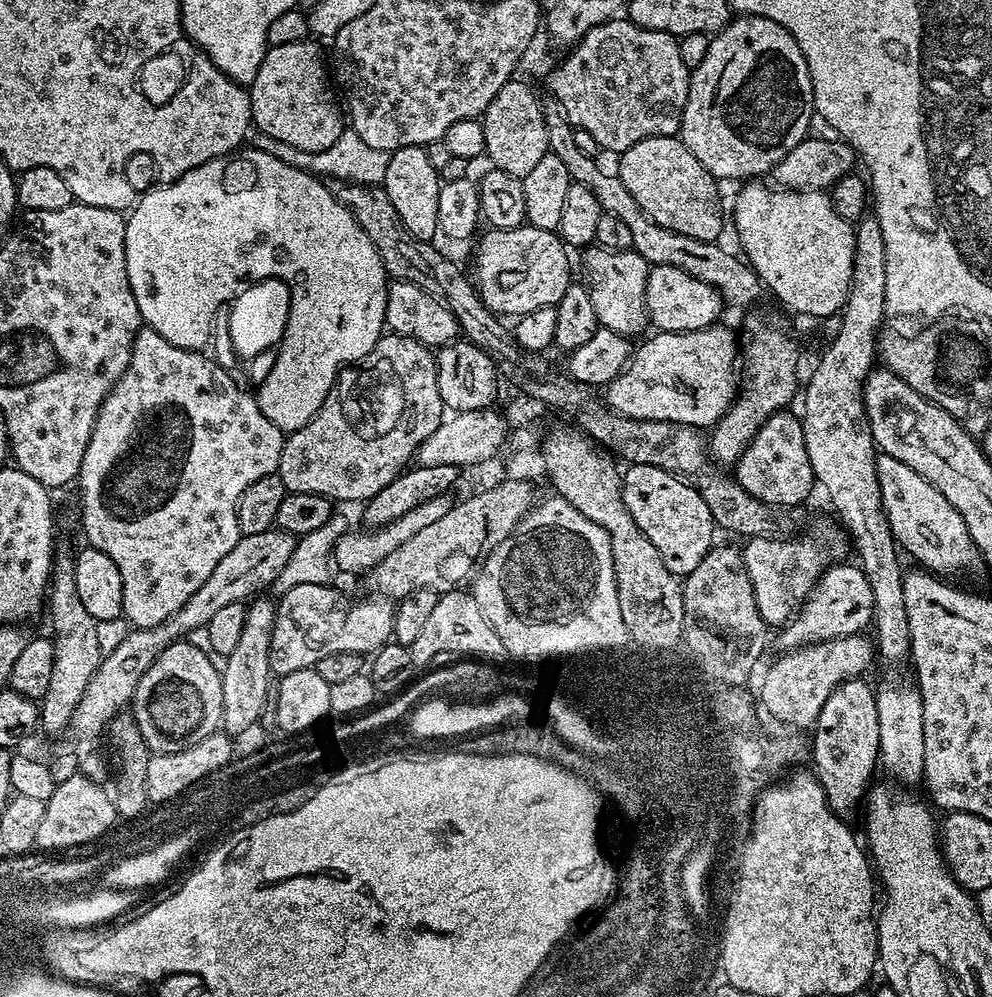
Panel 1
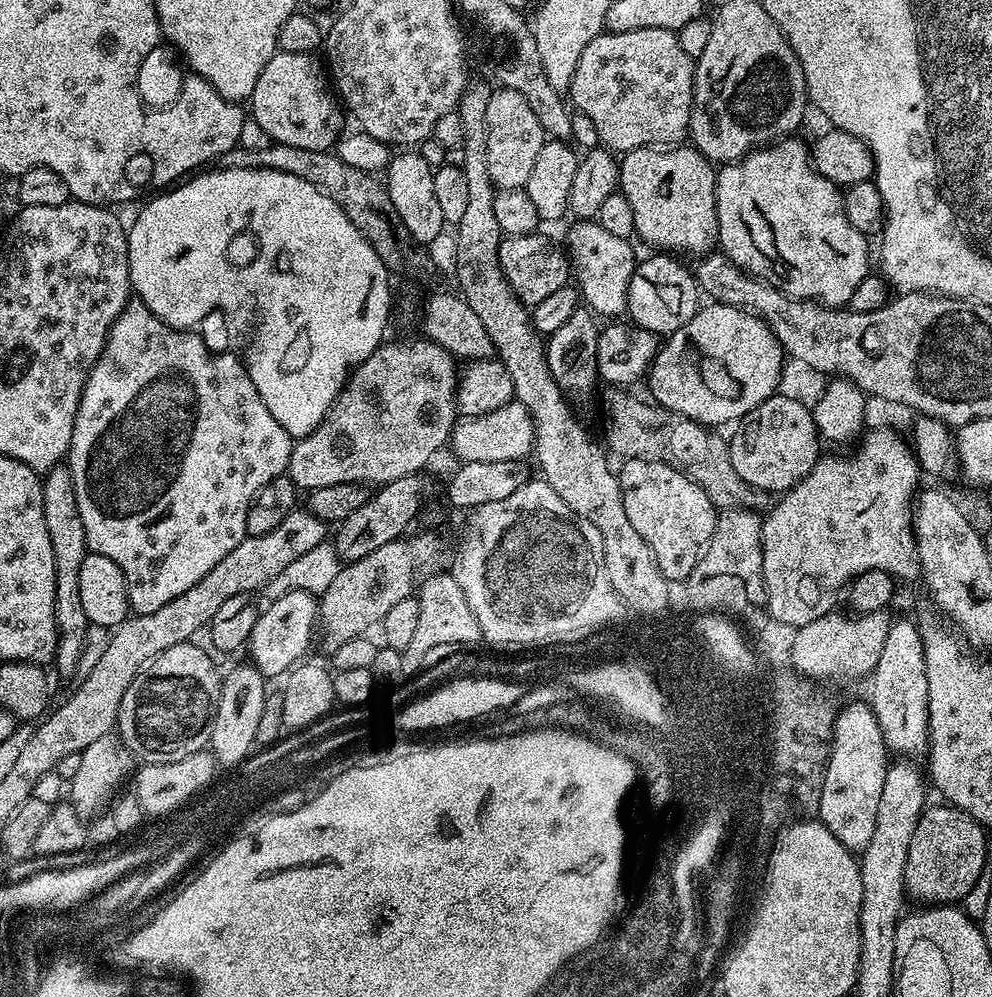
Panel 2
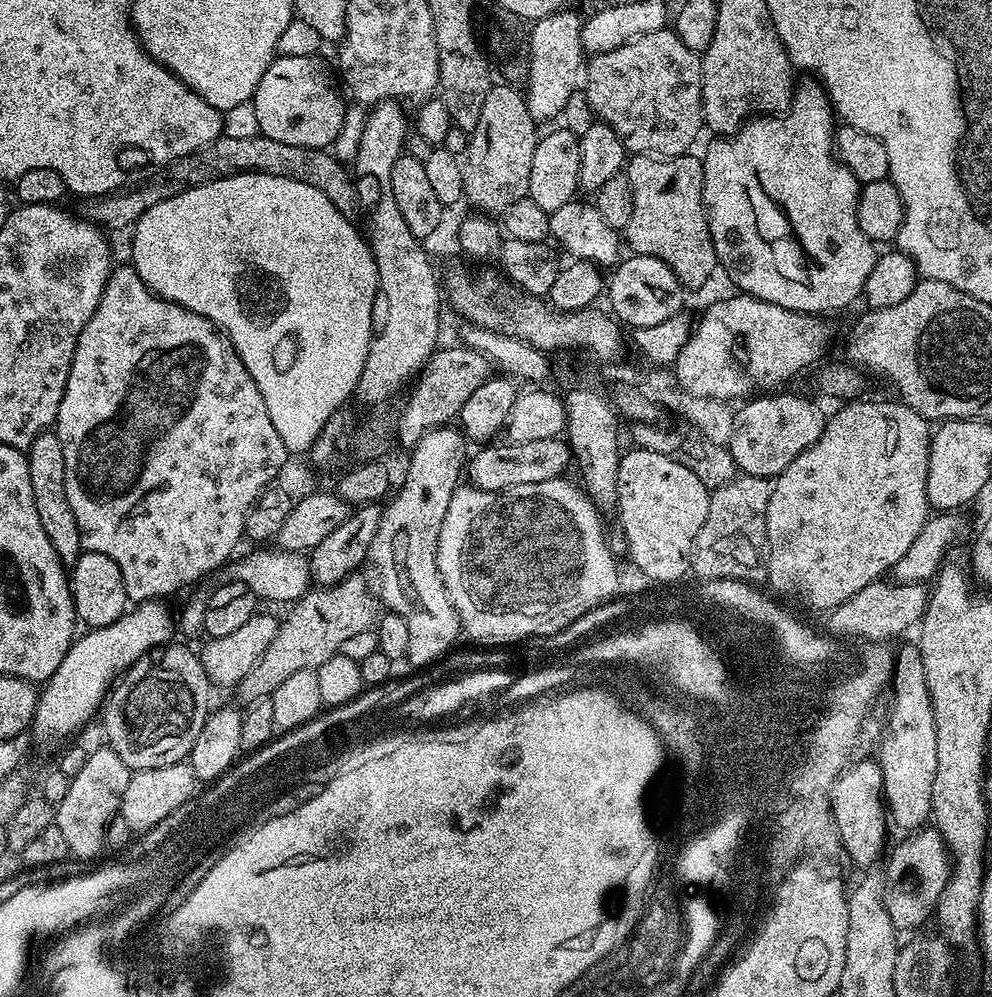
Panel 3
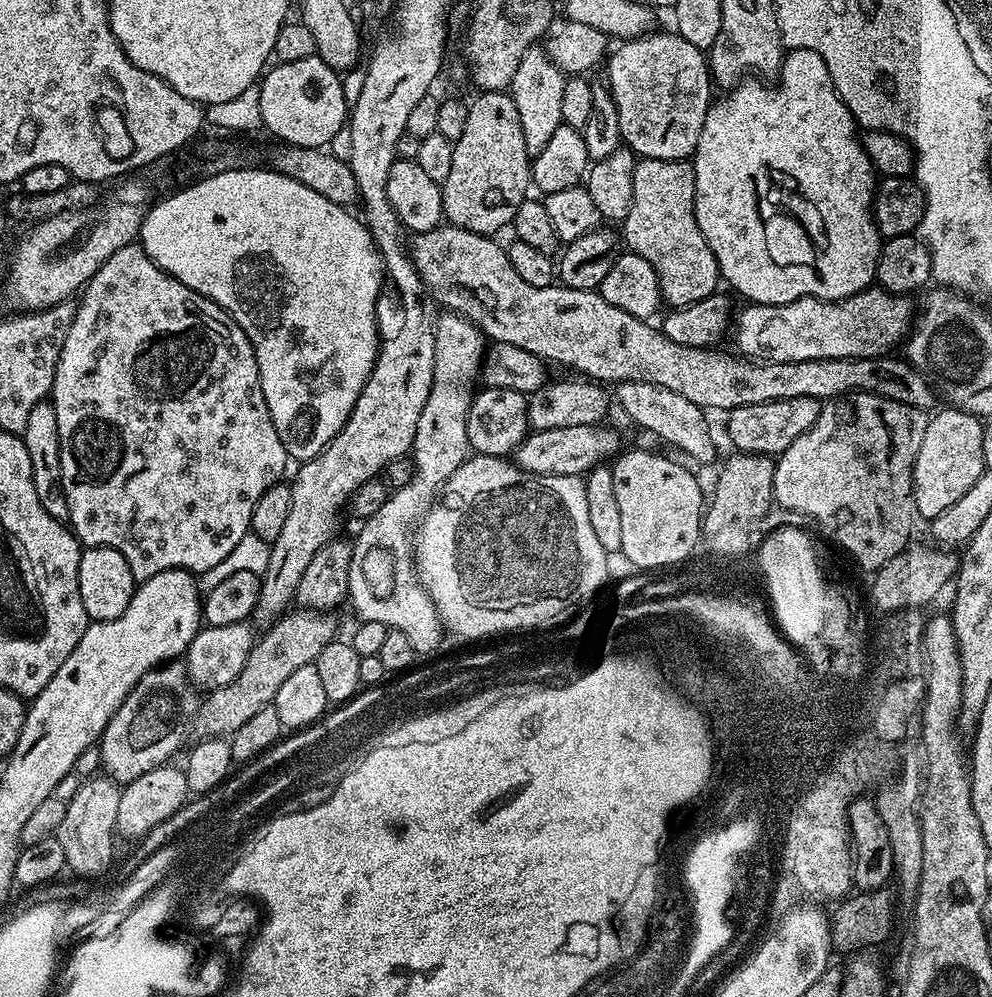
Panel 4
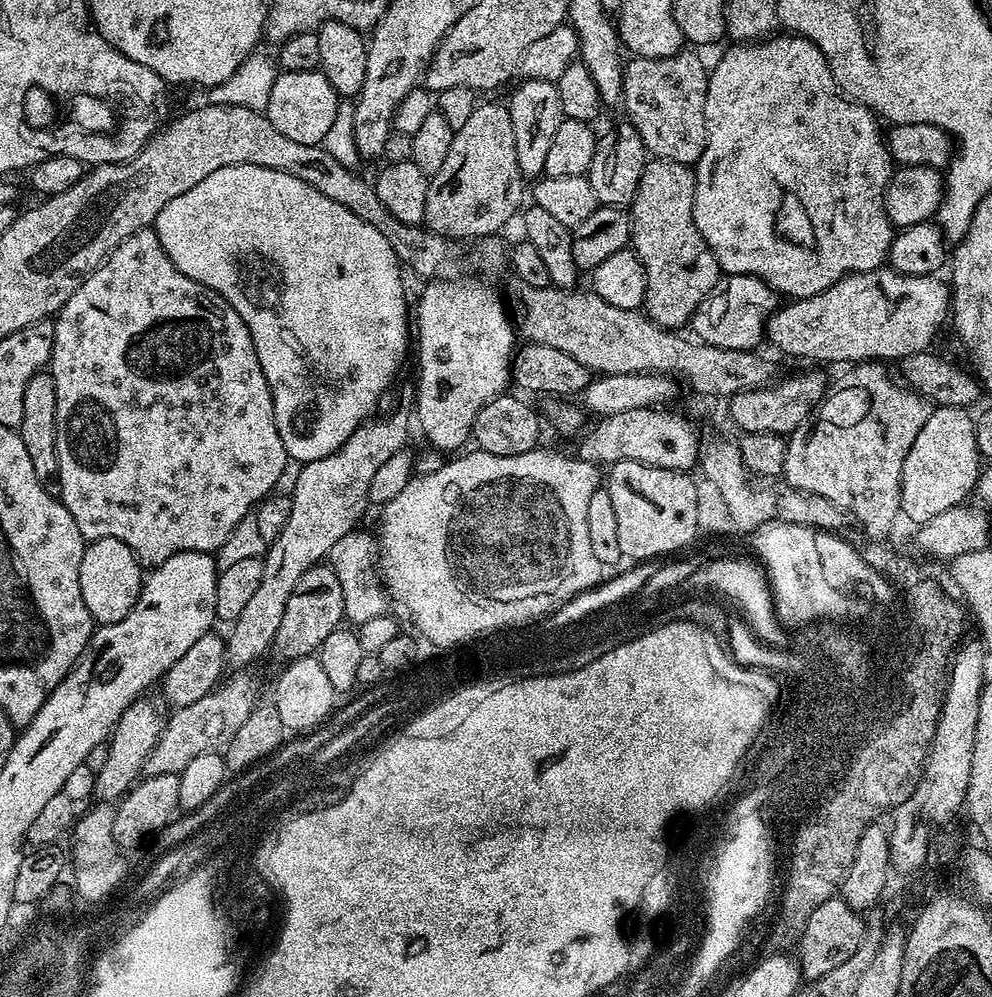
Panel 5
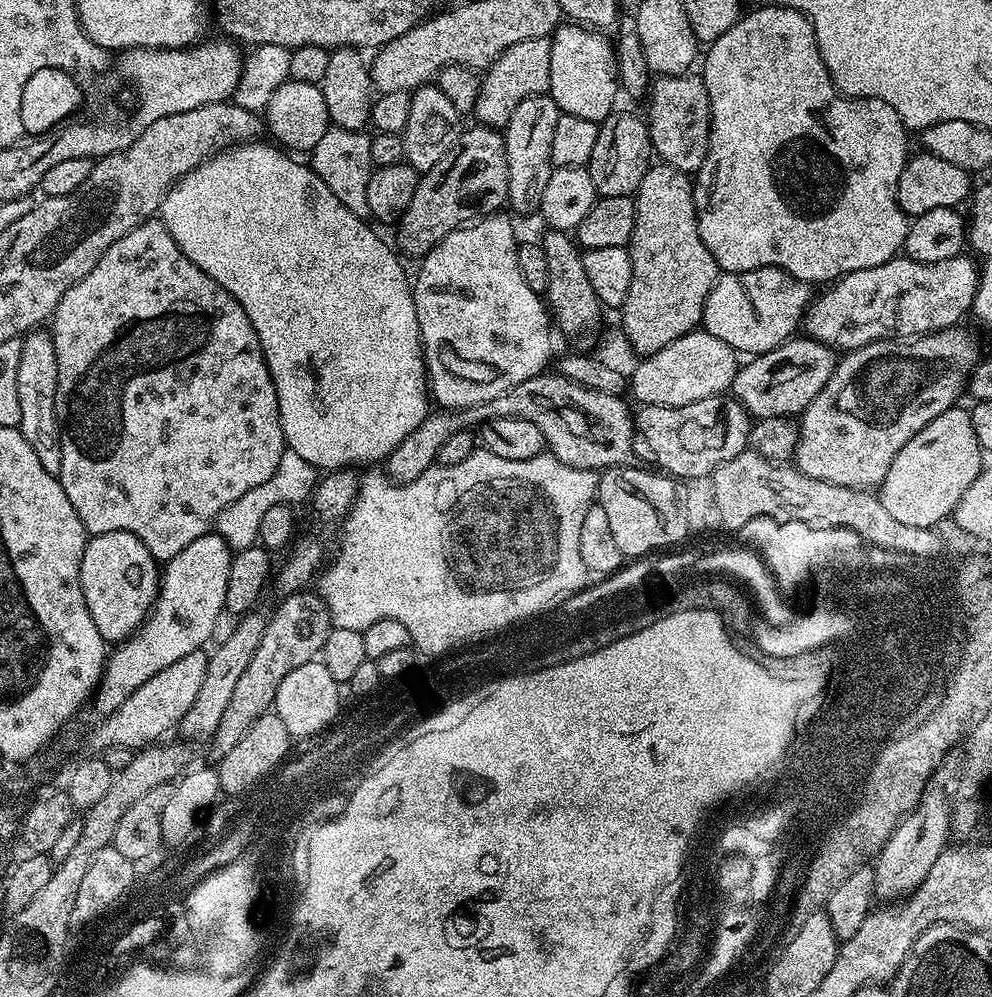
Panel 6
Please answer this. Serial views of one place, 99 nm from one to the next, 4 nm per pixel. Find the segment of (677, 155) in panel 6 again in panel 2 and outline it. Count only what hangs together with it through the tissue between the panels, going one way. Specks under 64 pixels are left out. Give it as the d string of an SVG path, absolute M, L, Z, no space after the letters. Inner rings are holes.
M630 30L629 32L603 31L594 37L590 46L578 58L578 70L570 82L566 96L571 107L586 114L598 130L603 147L616 154L635 148L676 146L688 136L692 113L692 82L696 79L694 58L682 50L677 33L670 30Z

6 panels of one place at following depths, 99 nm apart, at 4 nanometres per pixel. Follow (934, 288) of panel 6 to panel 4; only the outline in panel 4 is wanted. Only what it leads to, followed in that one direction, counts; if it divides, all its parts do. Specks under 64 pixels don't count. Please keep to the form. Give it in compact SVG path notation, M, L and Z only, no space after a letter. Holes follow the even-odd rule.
M879 286L863 288L845 300L819 300L813 296L785 304L749 303L734 316L735 351L765 362L806 362L830 358L883 356L907 337L914 323L914 304L907 295L885 292Z

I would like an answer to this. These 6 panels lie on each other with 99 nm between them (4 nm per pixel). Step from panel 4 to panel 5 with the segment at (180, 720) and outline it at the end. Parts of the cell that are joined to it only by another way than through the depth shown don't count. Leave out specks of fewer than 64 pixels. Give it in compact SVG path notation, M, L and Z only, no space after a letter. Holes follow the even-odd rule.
M148 698L136 700L120 716L108 742L108 756L103 770L96 773L93 795L99 803L117 803L139 779L150 750L157 744L164 725L164 714Z

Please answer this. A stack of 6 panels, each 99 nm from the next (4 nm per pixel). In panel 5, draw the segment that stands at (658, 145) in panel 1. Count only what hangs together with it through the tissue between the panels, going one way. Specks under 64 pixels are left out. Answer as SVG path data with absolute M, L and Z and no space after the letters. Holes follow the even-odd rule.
M652 158L642 170L642 178L638 182L636 196L630 205L632 218L630 247L640 260L646 278L646 294L644 295L642 311L660 328L683 329L683 324L685 327L691 321L692 315L702 302L702 298L706 298L706 294L710 294L710 290L714 290L714 286L722 275L711 246L704 241L694 222L695 193L696 174L689 165Z

